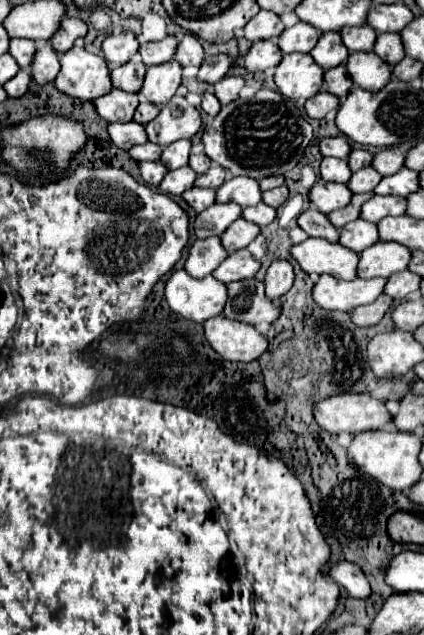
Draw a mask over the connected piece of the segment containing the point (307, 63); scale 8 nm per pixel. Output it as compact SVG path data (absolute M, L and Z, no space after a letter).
M287 53L275 71L275 83L287 99L311 99L321 91L323 75L309 53Z

